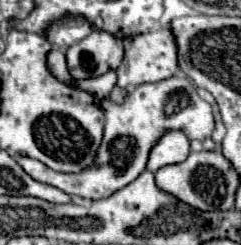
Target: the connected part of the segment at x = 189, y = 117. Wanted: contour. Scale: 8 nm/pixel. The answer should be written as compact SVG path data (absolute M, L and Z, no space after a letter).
M171 76L161 82L141 84L125 96L123 104L115 104L107 98L103 102L103 112L105 112L105 136L99 146L95 166L79 174L63 174L27 156L19 156L17 164L31 178L43 184L51 184L71 196L101 200L101 198L109 198L113 192L131 184L145 170L151 146L163 136L167 128L179 128L179 130L193 128L193 140L209 138L215 128L211 106L203 98L199 98L195 84L185 76Z

